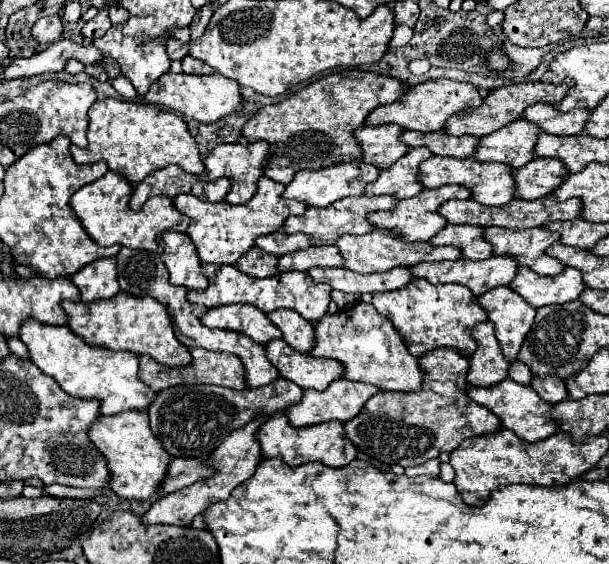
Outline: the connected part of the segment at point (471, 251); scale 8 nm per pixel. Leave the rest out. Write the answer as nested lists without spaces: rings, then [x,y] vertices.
[[[446,225],[446,229],[438,231],[430,241],[430,245],[452,245],[462,251],[462,257],[470,261],[482,261],[492,257],[492,245],[482,237],[482,227],[474,225]]]

